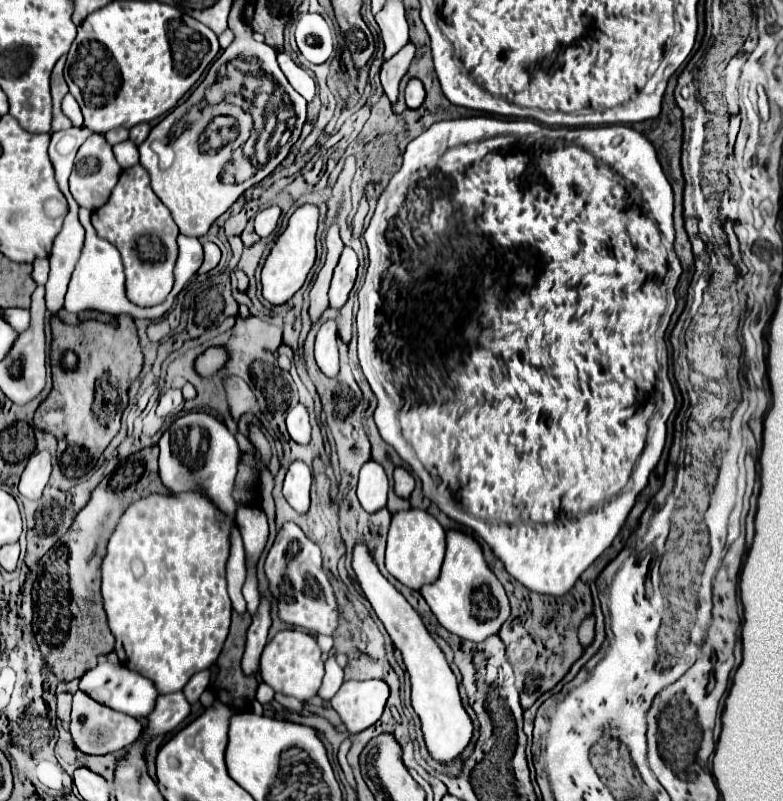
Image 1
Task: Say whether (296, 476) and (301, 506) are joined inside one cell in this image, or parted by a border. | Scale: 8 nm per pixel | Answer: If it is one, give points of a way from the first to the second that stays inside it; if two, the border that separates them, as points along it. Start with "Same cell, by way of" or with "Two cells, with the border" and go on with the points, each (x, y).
Same cell, by way of (300, 491)

